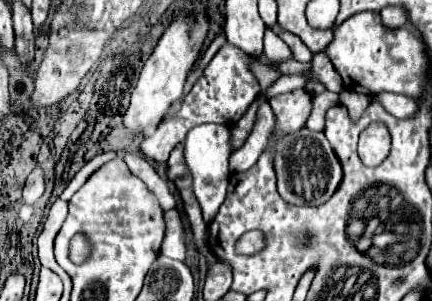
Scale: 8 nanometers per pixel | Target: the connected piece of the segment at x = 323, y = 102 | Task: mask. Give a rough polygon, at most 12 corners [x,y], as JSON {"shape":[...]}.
{"shape":[[338,94],[314,96],[306,128],[276,144],[280,196],[324,204],[342,168],[324,136]]}

